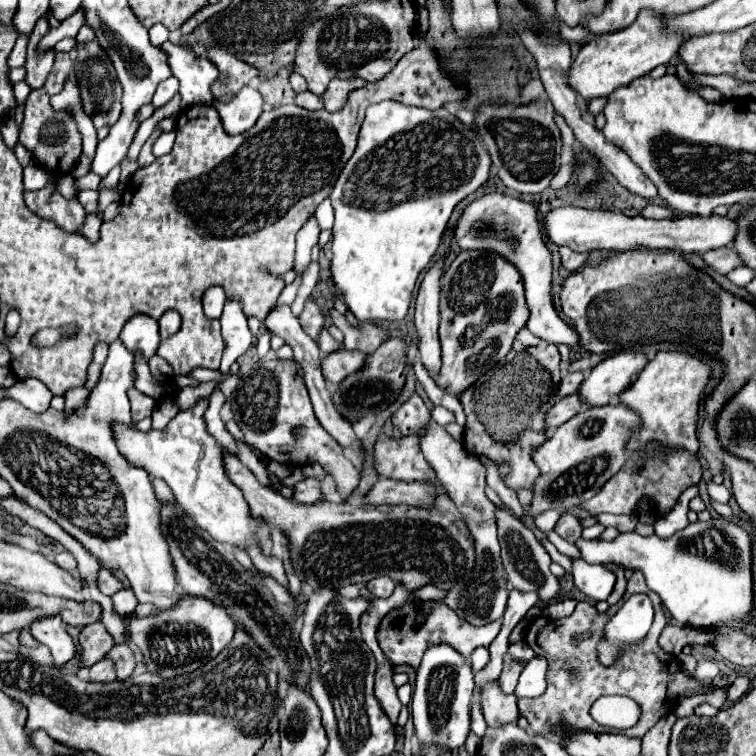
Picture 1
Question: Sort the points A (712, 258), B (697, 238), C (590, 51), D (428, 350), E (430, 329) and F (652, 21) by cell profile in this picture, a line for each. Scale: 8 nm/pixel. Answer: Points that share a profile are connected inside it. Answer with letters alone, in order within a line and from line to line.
A
B
C F
D E

